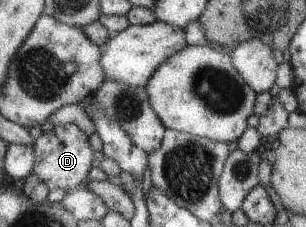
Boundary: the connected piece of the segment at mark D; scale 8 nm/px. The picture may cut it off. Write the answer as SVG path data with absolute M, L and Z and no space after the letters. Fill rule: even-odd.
M58 124L44 132L34 143L35 166L33 170L47 187L73 191L84 180L92 168L93 150L89 148L88 136L75 124Z

